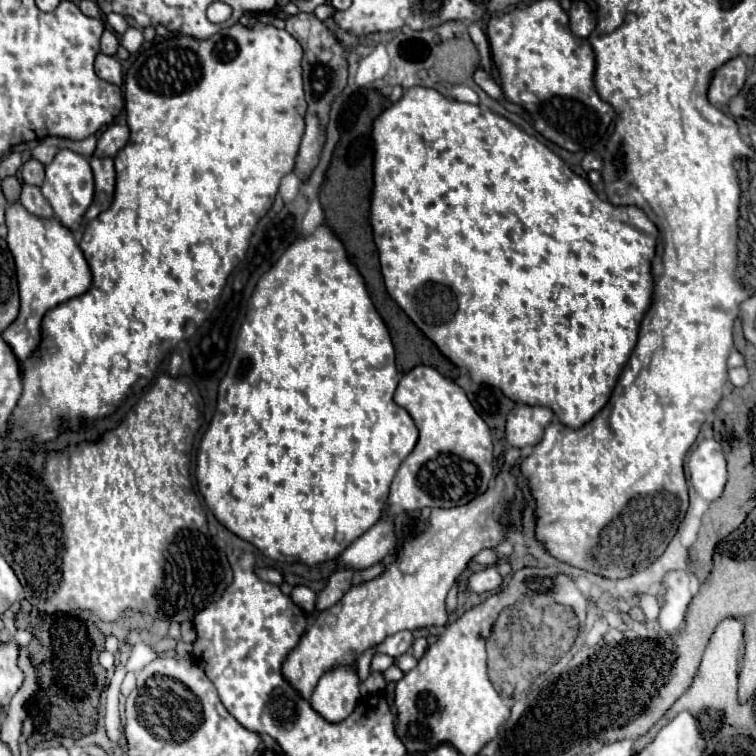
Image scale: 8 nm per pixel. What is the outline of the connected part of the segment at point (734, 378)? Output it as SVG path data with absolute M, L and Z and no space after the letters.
M746 367L730 369L728 373L730 373L730 381L732 381L732 385L736 385L736 387L744 387L744 385L746 385L746 381L748 381L748 371L746 371Z

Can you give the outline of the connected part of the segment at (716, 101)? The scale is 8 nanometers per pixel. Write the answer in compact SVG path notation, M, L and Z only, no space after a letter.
M742 57L730 59L714 73L708 89L708 99L712 101L712 105L726 105L732 97L740 93L744 81L746 81L746 63L742 61Z

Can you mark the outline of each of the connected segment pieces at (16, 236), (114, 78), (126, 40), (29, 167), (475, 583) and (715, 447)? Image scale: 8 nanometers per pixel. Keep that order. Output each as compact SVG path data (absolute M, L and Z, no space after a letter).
M14 203L6 209L6 225L8 225L8 247L16 261L18 289L20 289L20 315L18 319L2 333L2 339L8 343L12 353L18 359L20 371L24 371L24 361L40 349L44 339L42 335L42 319L46 311L68 301L72 297L82 295L92 285L90 267L72 237L74 233L66 229L56 219L36 219L30 215L20 203Z
M98 53L98 57L96 57L96 75L114 85L122 83L122 67L120 67L118 59L104 55L104 53Z
M128 27L128 31L126 31L126 33L120 37L122 47L126 47L130 53L138 51L138 47L142 45L142 41L144 41L142 31L138 31L138 29L134 29L134 27Z
M34 159L26 161L26 163L22 165L20 179L22 179L22 183L26 183L26 185L36 185L36 187L40 187L42 181L44 181L44 165L38 163L38 161L34 161Z
M486 567L476 573L470 573L466 581L466 591L468 593L490 593L490 591L496 591L500 583L502 583L502 577L498 575L498 571L494 567Z
M704 439L688 457L690 481L700 497L716 501L726 485L726 457L716 439Z

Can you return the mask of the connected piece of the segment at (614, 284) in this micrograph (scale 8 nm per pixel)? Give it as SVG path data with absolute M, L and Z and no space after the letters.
M412 87L404 93L404 97L388 107L376 121L374 121L374 193L372 193L372 207L370 207L370 223L372 223L372 231L374 231L374 241L380 253L380 267L382 267L382 275L384 275L384 283L386 289L390 293L390 297L404 309L404 313L424 331L424 335L428 339L432 339L436 343L436 347L442 351L442 355L446 355L456 367L458 363L462 363L472 381L476 383L486 383L492 385L496 389L500 389L508 399L516 401L516 403L524 403L524 405L544 405L550 407L556 417L560 419L560 423L564 423L570 429L580 429L584 423L588 423L610 399L610 393L616 385L616 379L624 367L624 363L628 361L634 345L636 345L636 335L638 335L638 327L640 327L640 319L644 317L644 313L648 311L648 307L652 305L652 287L654 287L654 279L652 279L652 255L656 253L656 239L658 239L658 231L656 225L644 215L644 211L640 211L638 207L616 207L610 201L602 201L594 189L590 187L590 183L576 175L572 169L568 169L568 165L556 153L552 153L544 143L536 141L536 137L528 135L526 131L522 131L520 127L516 127L512 121L488 111L488 109L480 109L478 105L470 105L470 103L460 103L454 99L446 99L444 95L440 95L436 89L424 89L424 87Z

